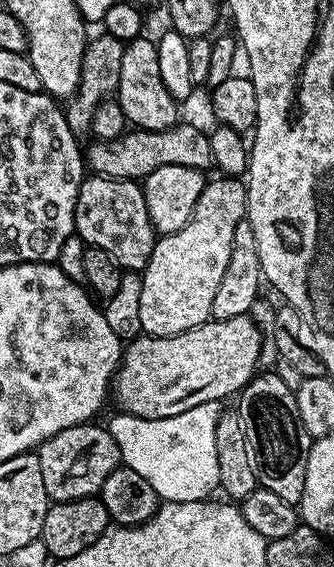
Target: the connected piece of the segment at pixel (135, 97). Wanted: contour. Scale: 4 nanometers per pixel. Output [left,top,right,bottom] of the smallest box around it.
[115,38,179,131]

